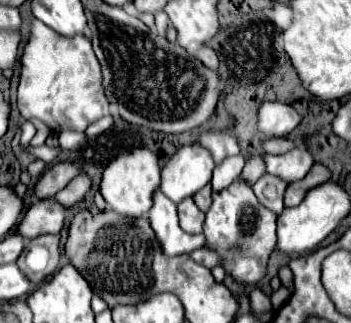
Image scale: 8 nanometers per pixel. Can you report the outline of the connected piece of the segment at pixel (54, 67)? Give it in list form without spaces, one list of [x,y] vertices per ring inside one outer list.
[[[34,19],[32,29],[30,29],[30,39],[24,47],[20,63],[22,63],[22,73],[20,73],[20,85],[18,85],[18,109],[24,119],[36,117],[44,121],[50,131],[62,133],[66,129],[84,131],[90,123],[110,115],[110,105],[102,91],[100,63],[92,51],[92,43],[84,35],[62,37],[50,27],[46,27],[42,21]]]

